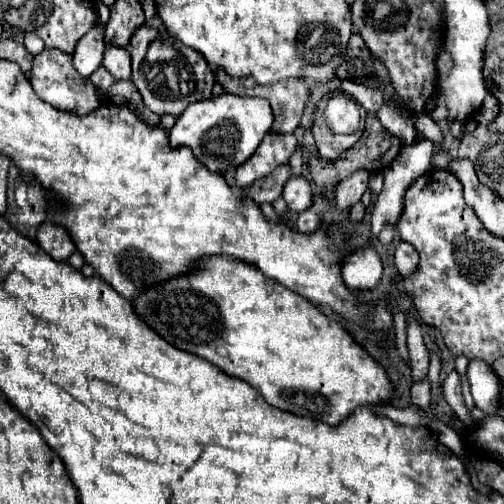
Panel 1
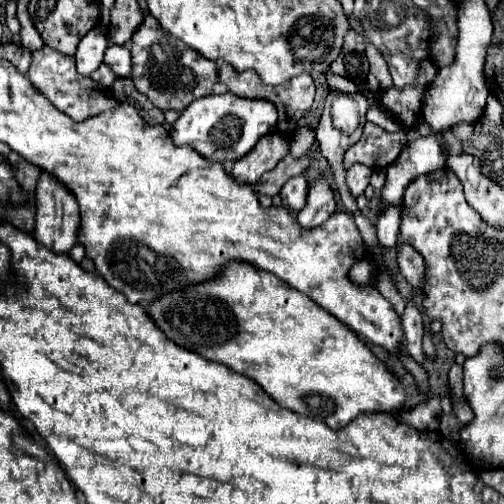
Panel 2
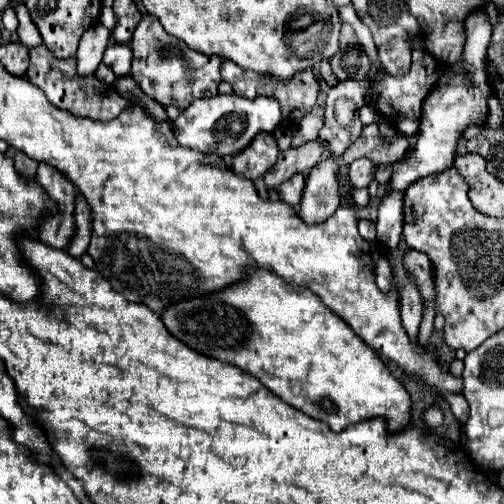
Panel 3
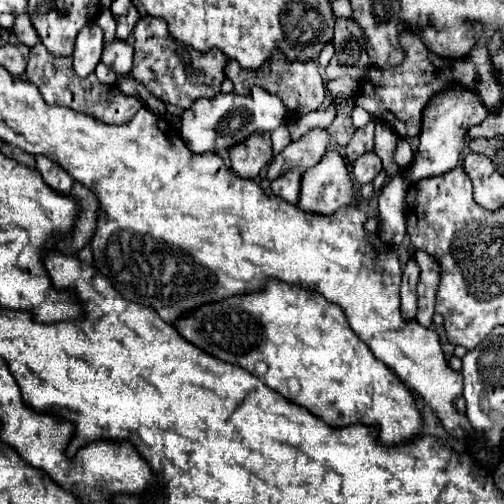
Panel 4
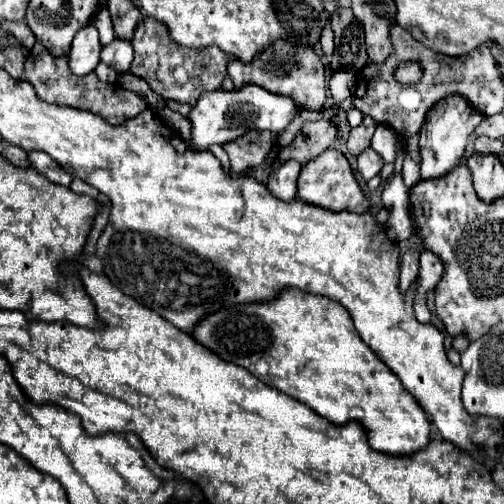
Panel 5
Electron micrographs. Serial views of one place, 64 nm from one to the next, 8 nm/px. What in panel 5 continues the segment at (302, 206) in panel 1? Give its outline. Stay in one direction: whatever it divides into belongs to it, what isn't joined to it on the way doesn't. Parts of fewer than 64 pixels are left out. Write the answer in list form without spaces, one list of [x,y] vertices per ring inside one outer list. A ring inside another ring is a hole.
[[[294,160],[284,164],[282,168],[278,168],[270,180],[268,180],[268,190],[288,202],[288,200],[294,200],[296,198],[296,180],[298,180],[298,174],[300,174],[300,164],[296,164]]]

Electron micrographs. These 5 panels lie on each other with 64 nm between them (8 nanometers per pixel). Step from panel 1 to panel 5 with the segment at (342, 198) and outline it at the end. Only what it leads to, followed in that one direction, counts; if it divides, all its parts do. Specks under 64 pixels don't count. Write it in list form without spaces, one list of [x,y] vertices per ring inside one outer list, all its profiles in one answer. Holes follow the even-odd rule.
[[[366,148],[360,156],[358,156],[358,172],[360,176],[368,182],[370,178],[374,178],[384,166],[384,160],[372,150],[372,148]]]

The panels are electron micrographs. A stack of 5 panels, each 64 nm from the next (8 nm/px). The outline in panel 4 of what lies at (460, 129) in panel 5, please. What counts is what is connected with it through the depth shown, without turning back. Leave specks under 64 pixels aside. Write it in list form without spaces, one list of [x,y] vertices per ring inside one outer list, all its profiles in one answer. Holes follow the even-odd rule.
[[[458,84],[444,88],[442,92],[434,94],[422,112],[422,130],[420,130],[420,146],[412,158],[412,164],[402,170],[402,178],[406,184],[414,184],[414,180],[440,176],[450,172],[460,162],[460,152],[464,148],[464,136],[470,126],[480,124],[486,120],[490,112],[484,108],[480,96],[474,88],[460,88]]]

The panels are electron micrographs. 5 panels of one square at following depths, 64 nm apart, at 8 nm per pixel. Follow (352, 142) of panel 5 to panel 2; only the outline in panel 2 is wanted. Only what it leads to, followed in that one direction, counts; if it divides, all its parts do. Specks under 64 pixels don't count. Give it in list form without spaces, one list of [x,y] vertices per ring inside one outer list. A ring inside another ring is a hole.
[[[366,122],[362,138],[350,146],[344,154],[344,168],[348,170],[352,164],[366,164],[370,168],[386,168],[396,160],[400,150],[406,144],[406,134],[390,134],[380,126]]]

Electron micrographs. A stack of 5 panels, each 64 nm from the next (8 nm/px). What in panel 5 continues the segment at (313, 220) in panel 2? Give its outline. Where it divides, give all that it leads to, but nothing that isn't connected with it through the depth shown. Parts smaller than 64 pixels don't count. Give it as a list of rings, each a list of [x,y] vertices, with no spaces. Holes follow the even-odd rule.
[[[328,148],[326,152],[322,152],[320,158],[312,160],[312,164],[306,164],[306,168],[300,172],[298,200],[326,208],[326,210],[334,210],[334,212],[340,212],[340,210],[366,212],[368,210],[368,198],[360,190],[348,160],[344,158],[340,150],[334,150],[334,148]]]

